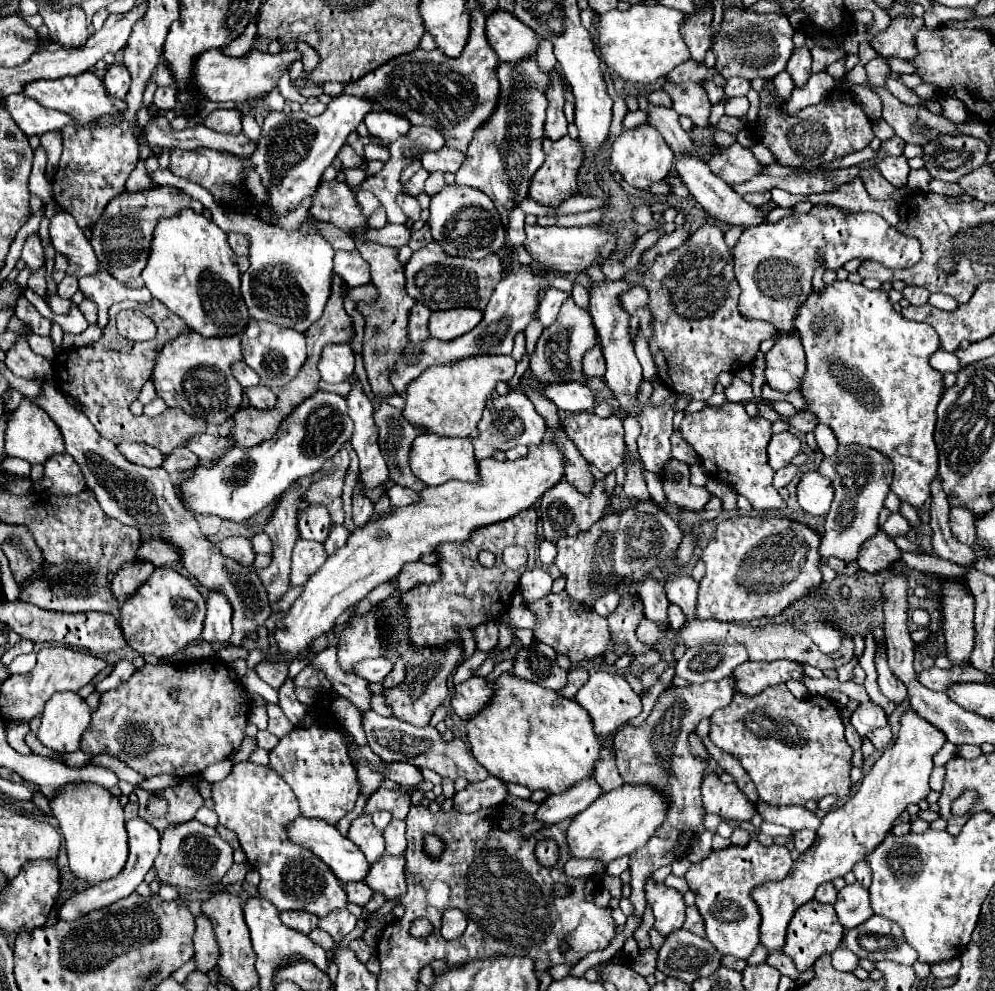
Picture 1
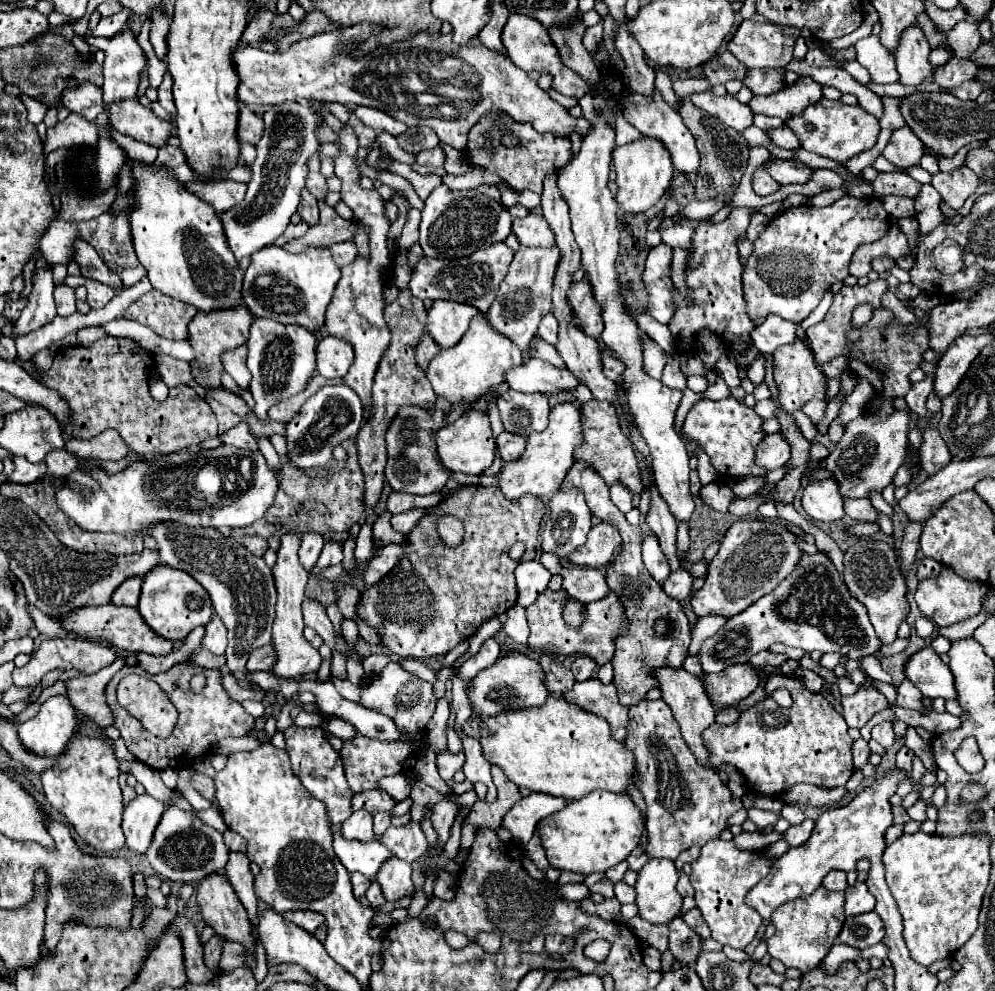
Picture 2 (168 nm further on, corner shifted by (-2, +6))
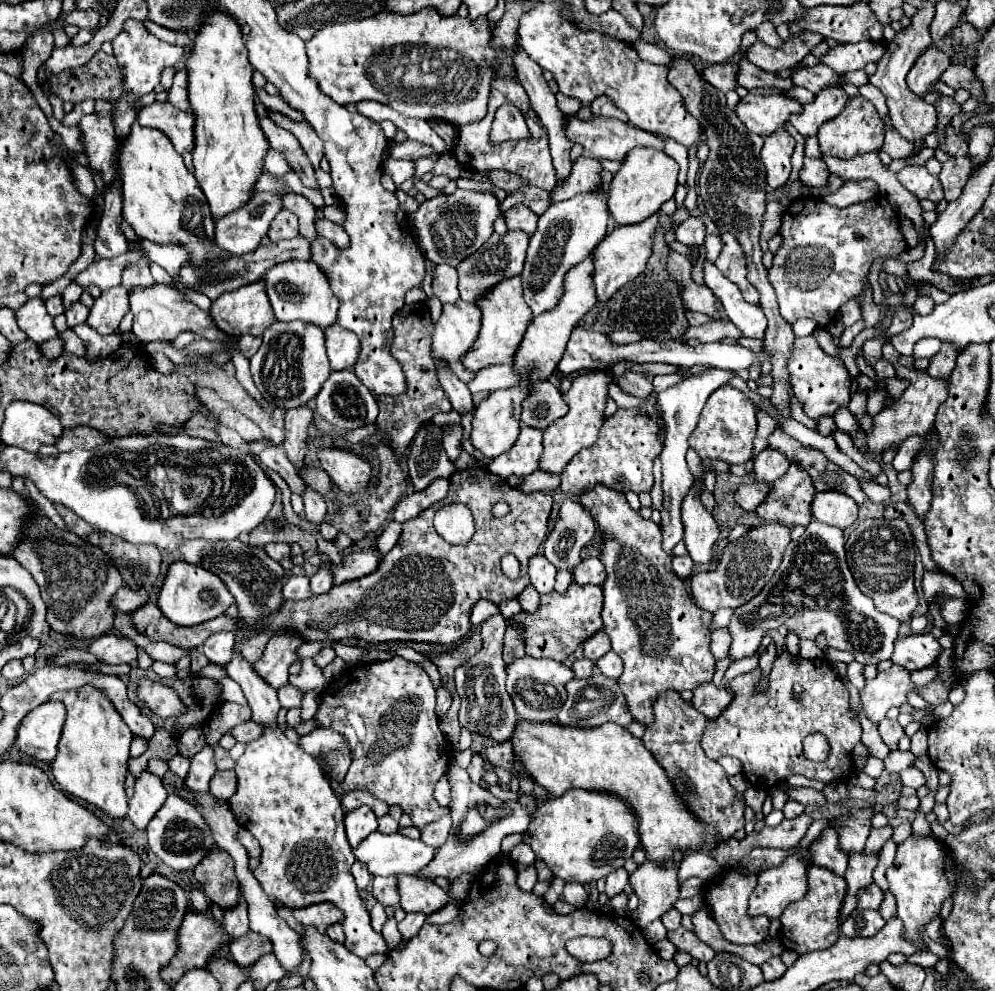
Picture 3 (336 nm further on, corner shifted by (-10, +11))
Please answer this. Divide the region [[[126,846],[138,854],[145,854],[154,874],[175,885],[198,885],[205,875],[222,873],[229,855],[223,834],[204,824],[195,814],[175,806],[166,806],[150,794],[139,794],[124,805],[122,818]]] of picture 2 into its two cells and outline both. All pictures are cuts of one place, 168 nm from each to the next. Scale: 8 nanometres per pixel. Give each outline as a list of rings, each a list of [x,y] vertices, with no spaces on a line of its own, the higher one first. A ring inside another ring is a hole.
[[[147,793],[136,795],[124,805],[122,828],[129,849],[138,854],[146,852],[165,807],[160,800]]]
[[[166,806],[153,831],[153,838],[146,849],[145,858],[154,874],[163,881],[175,885],[198,885],[205,875],[222,873],[229,855],[229,848],[223,843],[223,834],[204,824],[195,814],[175,806]]]

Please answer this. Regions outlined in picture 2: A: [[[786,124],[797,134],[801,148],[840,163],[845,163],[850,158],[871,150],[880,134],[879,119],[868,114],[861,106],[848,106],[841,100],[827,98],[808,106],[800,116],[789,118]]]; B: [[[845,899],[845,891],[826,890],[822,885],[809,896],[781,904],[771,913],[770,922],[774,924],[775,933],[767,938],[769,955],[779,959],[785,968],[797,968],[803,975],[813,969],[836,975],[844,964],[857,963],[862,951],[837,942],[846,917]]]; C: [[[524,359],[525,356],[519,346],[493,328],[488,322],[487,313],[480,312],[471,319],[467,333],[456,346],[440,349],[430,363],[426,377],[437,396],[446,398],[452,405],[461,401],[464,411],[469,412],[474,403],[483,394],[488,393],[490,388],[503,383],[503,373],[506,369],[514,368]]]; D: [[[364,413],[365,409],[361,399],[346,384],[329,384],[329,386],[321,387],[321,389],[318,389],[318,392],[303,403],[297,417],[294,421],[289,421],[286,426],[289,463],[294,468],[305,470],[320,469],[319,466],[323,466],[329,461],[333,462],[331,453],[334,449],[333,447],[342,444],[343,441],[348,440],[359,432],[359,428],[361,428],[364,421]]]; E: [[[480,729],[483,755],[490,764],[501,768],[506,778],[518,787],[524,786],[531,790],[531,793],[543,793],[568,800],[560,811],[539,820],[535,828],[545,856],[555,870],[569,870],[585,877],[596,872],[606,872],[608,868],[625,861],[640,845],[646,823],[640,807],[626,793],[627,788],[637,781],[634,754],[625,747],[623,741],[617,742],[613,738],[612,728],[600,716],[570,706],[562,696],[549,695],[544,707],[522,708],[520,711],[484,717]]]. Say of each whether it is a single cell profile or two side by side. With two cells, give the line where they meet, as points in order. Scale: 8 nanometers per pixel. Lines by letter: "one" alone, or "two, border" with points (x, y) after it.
A: one
B: two, border (836, 942), (824, 955), (818, 965), (819, 968)
C: one
D: one
E: two, border (625, 793), (598, 788), (568, 801)

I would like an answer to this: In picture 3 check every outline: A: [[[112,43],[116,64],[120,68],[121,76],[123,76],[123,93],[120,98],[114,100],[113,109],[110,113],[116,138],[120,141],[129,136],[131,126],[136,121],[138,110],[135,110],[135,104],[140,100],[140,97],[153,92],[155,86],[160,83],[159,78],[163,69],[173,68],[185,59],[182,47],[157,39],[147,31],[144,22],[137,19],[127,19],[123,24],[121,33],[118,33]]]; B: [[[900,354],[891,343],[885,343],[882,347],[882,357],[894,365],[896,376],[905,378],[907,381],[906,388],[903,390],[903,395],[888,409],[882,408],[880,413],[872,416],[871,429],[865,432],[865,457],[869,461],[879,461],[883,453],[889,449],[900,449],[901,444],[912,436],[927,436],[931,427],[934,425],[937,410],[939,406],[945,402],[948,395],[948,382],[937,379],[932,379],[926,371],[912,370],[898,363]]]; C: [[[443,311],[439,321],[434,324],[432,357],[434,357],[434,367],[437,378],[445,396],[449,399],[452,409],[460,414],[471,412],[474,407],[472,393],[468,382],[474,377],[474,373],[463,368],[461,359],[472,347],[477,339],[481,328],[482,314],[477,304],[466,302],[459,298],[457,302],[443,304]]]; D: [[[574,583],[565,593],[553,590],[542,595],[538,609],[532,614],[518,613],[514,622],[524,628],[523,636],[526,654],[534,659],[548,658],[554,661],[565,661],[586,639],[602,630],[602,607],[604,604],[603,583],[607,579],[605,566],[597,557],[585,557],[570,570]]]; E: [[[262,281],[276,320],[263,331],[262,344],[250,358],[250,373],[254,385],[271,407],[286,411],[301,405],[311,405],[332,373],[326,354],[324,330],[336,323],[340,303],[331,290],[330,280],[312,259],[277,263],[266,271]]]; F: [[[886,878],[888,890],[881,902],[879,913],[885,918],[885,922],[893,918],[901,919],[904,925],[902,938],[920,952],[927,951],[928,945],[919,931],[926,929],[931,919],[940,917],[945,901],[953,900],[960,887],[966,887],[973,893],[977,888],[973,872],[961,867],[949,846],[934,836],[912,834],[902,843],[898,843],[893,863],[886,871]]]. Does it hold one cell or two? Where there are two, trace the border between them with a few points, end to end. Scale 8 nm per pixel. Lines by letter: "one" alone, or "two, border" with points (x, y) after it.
A: one
B: one
C: two, border (434, 358), (442, 359), (450, 370), (467, 384)
D: two, border (574, 582), (598, 584), (601, 586)
E: two, border (276, 320), (290, 321), (298, 319), (315, 324), (323, 330)
F: two, border (888, 889), (896, 899), (896, 917)

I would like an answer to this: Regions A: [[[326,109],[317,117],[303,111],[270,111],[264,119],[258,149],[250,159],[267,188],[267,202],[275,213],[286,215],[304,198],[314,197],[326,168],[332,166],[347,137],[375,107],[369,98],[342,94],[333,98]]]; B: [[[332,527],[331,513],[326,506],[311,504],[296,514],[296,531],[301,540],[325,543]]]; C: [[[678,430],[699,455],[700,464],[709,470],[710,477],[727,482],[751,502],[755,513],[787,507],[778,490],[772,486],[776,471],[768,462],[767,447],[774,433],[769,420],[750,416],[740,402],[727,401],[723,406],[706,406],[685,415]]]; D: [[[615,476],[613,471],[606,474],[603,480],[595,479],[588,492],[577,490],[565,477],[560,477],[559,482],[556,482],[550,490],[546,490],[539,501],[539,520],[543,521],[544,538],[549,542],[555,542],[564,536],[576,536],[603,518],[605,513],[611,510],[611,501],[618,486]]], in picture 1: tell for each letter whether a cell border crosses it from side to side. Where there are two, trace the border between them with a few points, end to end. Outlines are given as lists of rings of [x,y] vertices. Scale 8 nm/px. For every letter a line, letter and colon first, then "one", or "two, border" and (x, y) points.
A: one
B: one
C: one
D: one

